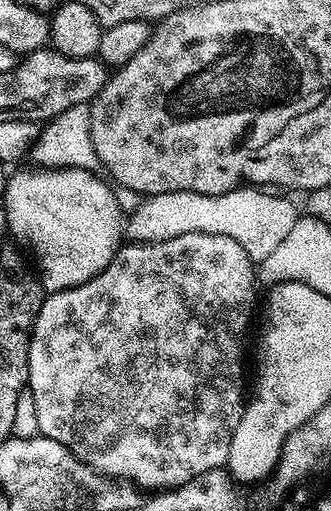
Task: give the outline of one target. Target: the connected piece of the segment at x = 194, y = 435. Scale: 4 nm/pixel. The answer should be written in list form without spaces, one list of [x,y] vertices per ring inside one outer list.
[[[189,233],[169,241],[124,243],[106,270],[89,282],[44,295],[43,304],[35,313],[35,325],[31,328],[27,375],[27,388],[33,398],[33,406],[37,406],[39,435],[61,442],[61,446],[70,450],[78,460],[96,468],[104,476],[119,482],[130,482],[139,490],[180,488],[197,474],[224,467],[233,442],[233,430],[237,430],[237,422],[241,422],[245,407],[243,347],[247,344],[247,327],[255,316],[255,286],[256,261],[251,260],[233,238],[221,234]]]

